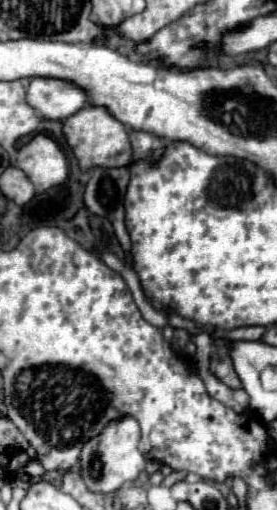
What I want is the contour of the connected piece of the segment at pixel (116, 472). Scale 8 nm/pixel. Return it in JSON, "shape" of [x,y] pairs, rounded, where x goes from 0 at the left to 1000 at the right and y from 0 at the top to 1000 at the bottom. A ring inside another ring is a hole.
{"shape":[[[444,814],[437,822],[394,825],[379,841],[350,857],[321,861],[292,880],[285,908],[292,908],[292,935],[307,951],[329,963],[401,967],[422,963],[444,947],[487,943],[531,908],[523,892],[502,884],[502,861],[509,861],[509,845],[495,822]]]}

